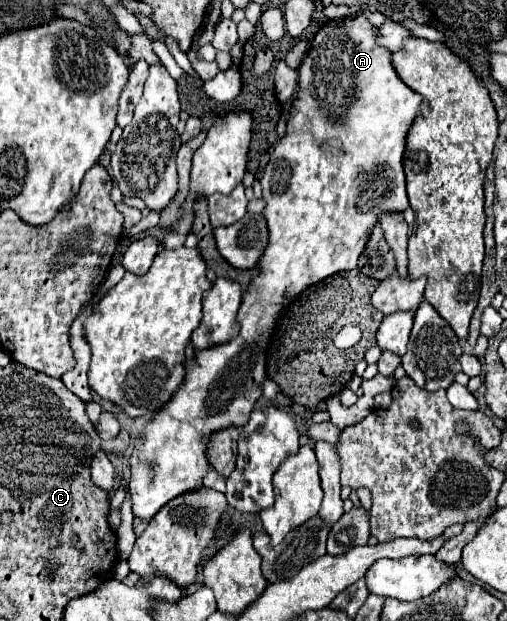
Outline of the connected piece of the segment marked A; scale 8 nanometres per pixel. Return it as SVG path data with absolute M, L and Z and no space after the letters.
M363 17L329 21L313 39L303 65L299 67L299 89L287 121L287 135L275 145L271 159L261 177L269 239L259 259L259 275L243 293L237 313L239 335L227 345L215 349L197 349L193 361L185 361L183 385L173 393L171 401L155 413L155 417L139 433L131 453L133 515L151 519L167 501L201 487L209 471L207 443L209 437L227 427L243 427L267 379L267 349L277 329L283 309L303 293L303 289L357 267L357 259L367 245L373 225L385 211L405 211L409 207L403 173L403 151L407 131L419 113L421 97L397 77L391 65L391 53L375 43L375 27Z

